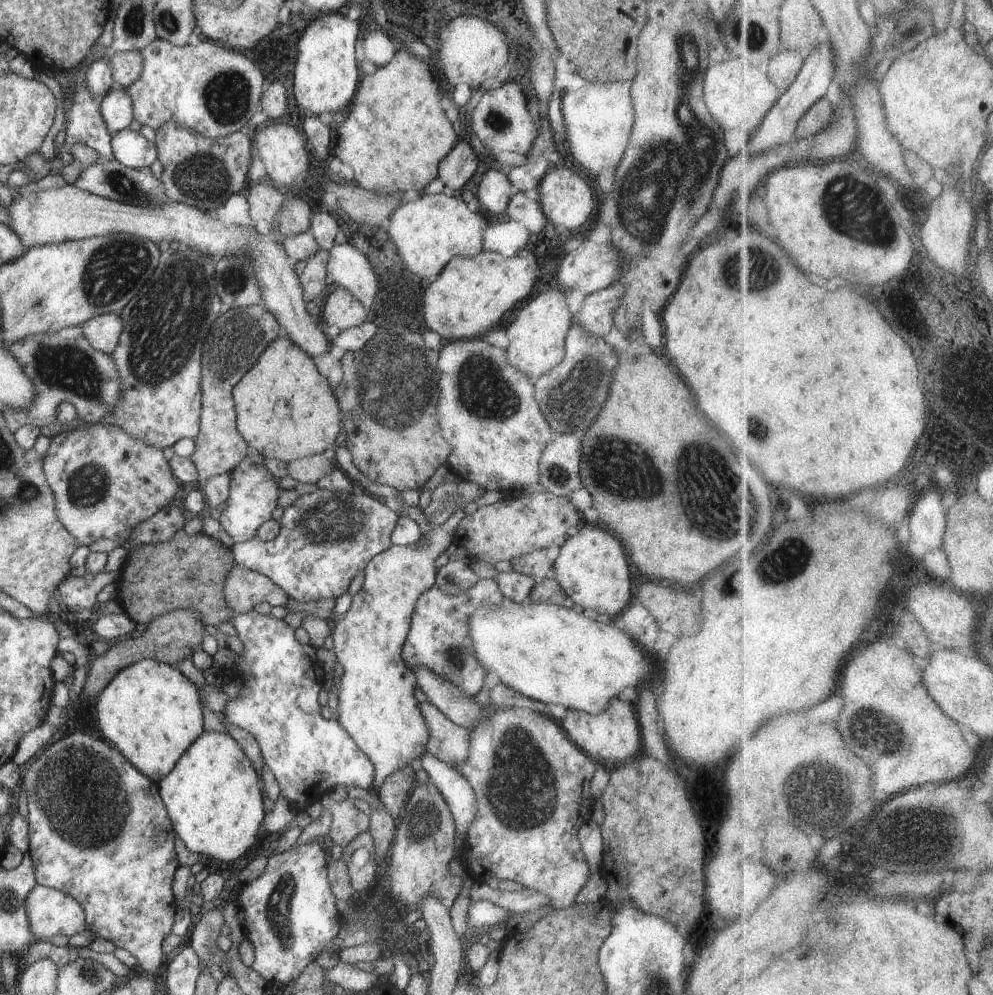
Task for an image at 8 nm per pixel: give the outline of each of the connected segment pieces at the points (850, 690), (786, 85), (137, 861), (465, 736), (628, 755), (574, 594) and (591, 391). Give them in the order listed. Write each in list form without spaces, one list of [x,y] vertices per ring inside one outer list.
[[[880,642],[860,650],[848,666],[842,690],[846,696],[846,708],[840,720],[840,732],[844,734],[848,746],[862,756],[872,770],[876,770],[876,790],[884,792],[885,797],[888,794],[902,794],[906,788],[912,790],[928,782],[936,784],[960,778],[974,766],[976,750],[970,747],[967,736],[962,733],[964,726],[958,721],[954,724],[954,720],[930,696],[922,680],[922,668],[918,666],[914,654],[900,642]]]
[[[784,49],[774,60],[771,60],[767,71],[772,82],[783,93],[787,93],[798,80],[806,63],[807,58],[801,51]]]
[[[72,734],[64,736],[58,742],[50,744],[46,750],[28,766],[28,770],[22,776],[21,788],[28,794],[28,820],[29,823],[29,856],[31,857],[35,880],[37,885],[43,885],[74,898],[80,903],[85,914],[85,926],[87,930],[92,931],[95,938],[104,938],[111,940],[116,949],[126,949],[138,962],[138,972],[153,976],[158,972],[164,958],[162,952],[162,940],[171,933],[176,918],[176,906],[172,883],[175,871],[180,867],[177,862],[175,852],[175,841],[177,835],[174,833],[171,821],[167,816],[167,811],[163,806],[159,796],[156,782],[141,774],[131,763],[106,739],[98,740],[88,734]]]
[[[430,702],[419,704],[419,710],[429,733],[425,752],[448,765],[464,764],[472,732],[445,718]]]
[[[612,698],[608,708],[597,715],[568,709],[560,725],[568,738],[596,763],[626,763],[644,752],[636,707],[619,698]]]
[[[586,524],[578,534],[570,537],[560,548],[559,556],[553,564],[556,582],[562,587],[566,596],[570,596],[577,609],[596,615],[608,614],[614,620],[629,605],[632,596],[630,568],[621,542],[610,532],[597,524]]]
[[[571,318],[571,326],[566,333],[566,354],[564,360],[554,366],[550,372],[535,380],[535,398],[548,424],[554,432],[576,432],[586,430],[592,424],[594,416],[600,412],[602,402],[608,398],[612,374],[618,366],[616,349],[608,344],[604,337],[588,334],[584,326]]]

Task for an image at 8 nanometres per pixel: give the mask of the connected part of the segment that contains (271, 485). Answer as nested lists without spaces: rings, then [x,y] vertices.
[[[249,451],[245,460],[230,473],[230,496],[219,521],[234,543],[251,540],[262,523],[273,519],[272,512],[277,507],[278,496],[282,490],[278,486],[280,479],[274,479],[267,472],[264,460],[260,454]]]

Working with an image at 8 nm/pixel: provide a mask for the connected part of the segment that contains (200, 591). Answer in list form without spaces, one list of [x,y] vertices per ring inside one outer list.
[[[181,529],[164,543],[138,544],[135,548],[128,549],[126,564],[120,569],[122,574],[116,582],[116,598],[120,600],[124,613],[136,624],[148,625],[162,614],[181,609],[193,611],[196,615],[200,612],[202,615],[199,616],[199,620],[204,625],[216,627],[220,623],[230,622],[234,616],[233,611],[227,606],[224,593],[224,582],[233,564],[231,548],[202,532],[190,536]]]

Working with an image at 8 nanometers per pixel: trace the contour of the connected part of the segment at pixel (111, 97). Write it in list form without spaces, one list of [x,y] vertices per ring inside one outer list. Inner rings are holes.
[[[126,88],[108,92],[102,99],[100,112],[112,135],[129,128],[130,122],[134,120],[134,106]]]

